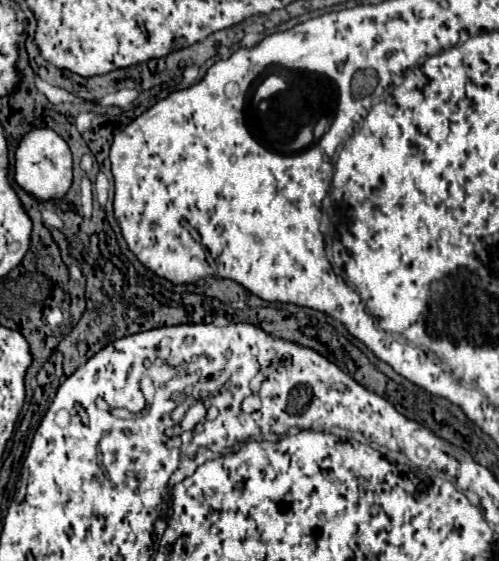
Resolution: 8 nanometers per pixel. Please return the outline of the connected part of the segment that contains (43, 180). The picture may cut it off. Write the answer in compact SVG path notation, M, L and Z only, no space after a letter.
M42 128L42 135L24 136L16 150L16 181L20 187L42 201L66 195L72 185L72 153L66 141L48 128Z

